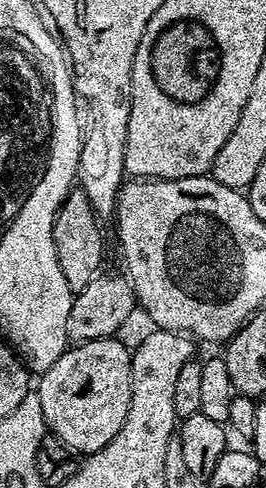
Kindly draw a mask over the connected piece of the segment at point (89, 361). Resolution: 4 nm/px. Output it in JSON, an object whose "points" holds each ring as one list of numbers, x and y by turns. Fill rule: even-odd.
{"points":[[121,338,92,340,86,344,77,342,66,347,65,353,55,362,55,366,40,373,35,391,39,406,43,406,45,427,52,435,58,436,74,454,88,454,103,450,123,426,131,402,131,352]]}

